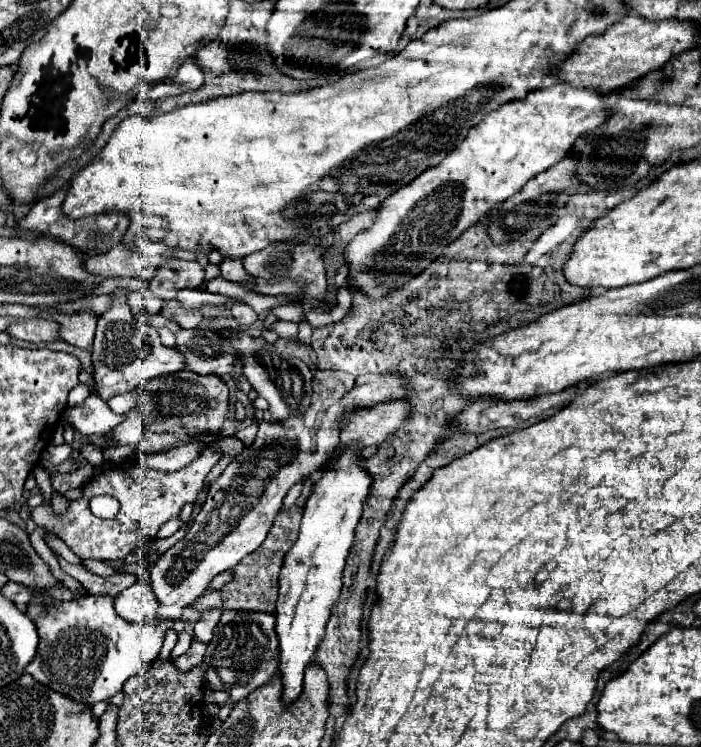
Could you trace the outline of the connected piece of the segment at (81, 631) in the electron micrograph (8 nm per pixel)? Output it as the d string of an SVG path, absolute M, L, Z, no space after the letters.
M92 594L62 602L58 608L28 604L26 614L34 620L40 636L36 656L26 666L26 672L54 692L88 708L96 702L108 702L122 692L128 678L148 670L160 654L164 632L172 630L166 624L130 624L114 612L110 596Z

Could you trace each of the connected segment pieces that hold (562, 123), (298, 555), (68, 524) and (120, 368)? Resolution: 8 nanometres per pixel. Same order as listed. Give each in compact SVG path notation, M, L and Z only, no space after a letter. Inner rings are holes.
M554 84L550 88L532 90L526 98L512 100L500 106L496 112L486 114L484 120L470 128L466 138L458 142L438 166L428 168L410 184L384 198L384 204L376 210L374 224L362 230L352 242L344 246L344 262L348 266L350 278L348 286L354 286L372 300L378 300L388 296L392 288L398 288L404 282L404 276L416 276L426 270L428 264L440 256L440 250L452 244L464 230L474 226L496 204L508 200L530 178L566 158L580 134L598 128L606 120L602 102L604 96L598 92L574 88L572 84Z
M344 448L338 462L330 470L322 472L322 478L314 484L312 494L304 506L298 540L288 550L284 558L284 566L280 570L280 594L276 604L276 634L280 638L280 672L282 672L282 684L284 684L282 700L286 704L292 704L300 696L304 670L308 664L312 664L316 648L320 640L324 638L324 628L330 618L330 610L340 596L342 570L344 570L350 546L354 542L356 524L360 522L360 516L362 516L362 504L366 502L372 488L372 478L362 468L362 460L354 452L358 452L358 448Z
M206 446L194 462L170 474L148 468L142 460L134 460L134 458L126 458L120 464L104 462L102 466L108 466L108 468L104 468L104 472L96 476L90 484L82 486L82 496L78 500L70 500L68 510L64 514L56 514L52 504L40 504L32 508L32 520L36 522L36 526L42 526L44 530L64 540L66 546L82 560L86 558L122 560L126 554L134 550L134 546L138 546L132 542L154 540L156 532L166 520L176 518L184 504L190 504L196 500L198 492L202 490L206 474L220 458L222 458L220 450ZM98 494L110 494L120 502L120 510L112 520L96 518L90 512L90 506L88 506L90 498Z
M114 290L110 308L100 314L96 326L96 338L92 344L92 378L94 392L104 402L116 394L126 394L140 388L146 380L166 376L184 368L184 356L176 348L166 348L160 344L158 332L152 328L142 328L134 320L128 302L128 290Z

